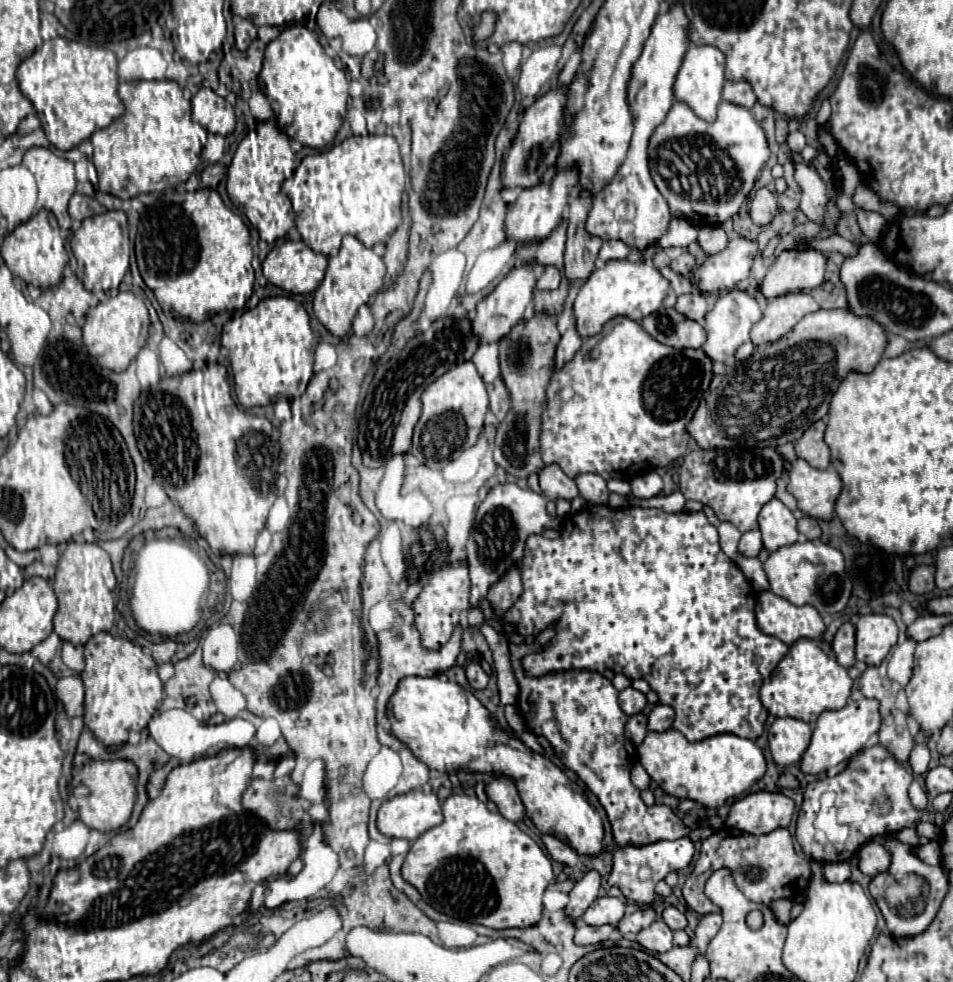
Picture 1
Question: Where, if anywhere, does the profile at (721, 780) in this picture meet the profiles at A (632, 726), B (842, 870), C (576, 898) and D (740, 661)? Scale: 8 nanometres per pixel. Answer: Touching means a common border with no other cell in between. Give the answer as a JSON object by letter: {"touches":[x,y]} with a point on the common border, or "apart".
{"A":{"touches":[643,739]},"B":"apart","C":"apart","D":{"touches":[712,735]}}

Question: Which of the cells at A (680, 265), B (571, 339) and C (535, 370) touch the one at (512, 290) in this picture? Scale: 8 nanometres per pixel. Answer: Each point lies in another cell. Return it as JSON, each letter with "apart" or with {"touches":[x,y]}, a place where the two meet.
{"A":"apart","B":"apart","C":{"touches":[512,328]}}

